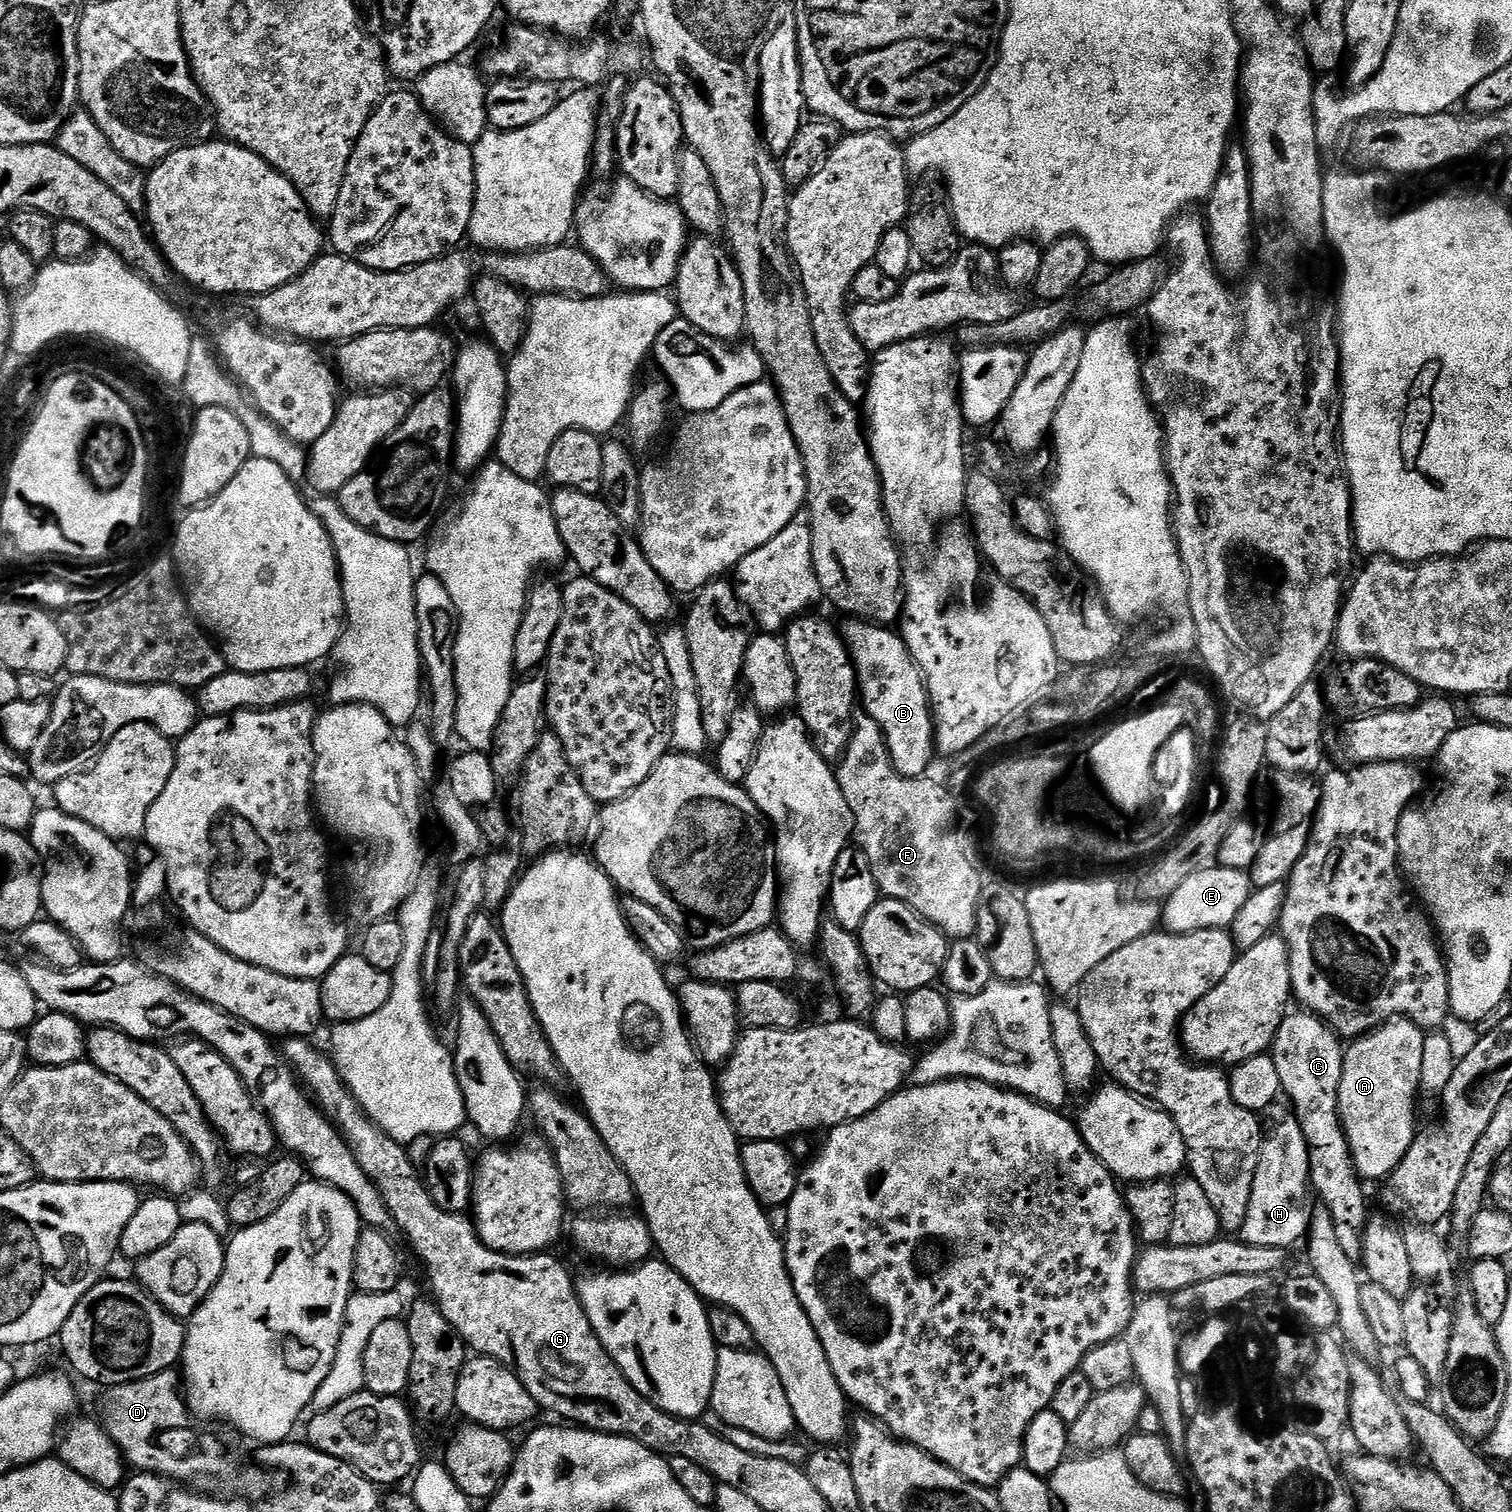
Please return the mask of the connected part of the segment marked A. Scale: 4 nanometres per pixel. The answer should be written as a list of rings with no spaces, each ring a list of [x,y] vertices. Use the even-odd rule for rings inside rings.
[[[1397,1018],[1381,1023],[1364,1036],[1355,1037],[1349,1043],[1352,1045],[1347,1045],[1338,1106],[1352,1165],[1356,1175],[1365,1181],[1391,1177],[1414,1142],[1418,1131],[1416,1094],[1421,1091],[1425,1037],[1411,1020]]]

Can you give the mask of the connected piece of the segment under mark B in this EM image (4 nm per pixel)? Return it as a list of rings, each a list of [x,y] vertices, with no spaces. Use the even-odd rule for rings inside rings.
[[[855,618],[847,623],[844,630],[842,628],[842,640],[856,671],[863,711],[878,722],[897,773],[913,778],[923,777],[928,764],[934,759],[934,725],[928,689],[924,687],[920,669],[912,661],[904,639],[891,627]]]

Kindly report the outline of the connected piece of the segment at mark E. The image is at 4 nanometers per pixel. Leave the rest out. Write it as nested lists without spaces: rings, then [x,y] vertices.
[[[1209,866],[1199,868],[1170,898],[1162,904],[1162,924],[1169,932],[1186,934],[1207,928],[1231,929],[1238,912],[1253,894],[1252,882],[1247,871],[1239,872],[1233,868]]]

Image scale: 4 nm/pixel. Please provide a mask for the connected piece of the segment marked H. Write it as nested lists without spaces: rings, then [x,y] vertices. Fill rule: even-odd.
[[[1294,1118],[1280,1120],[1272,1129],[1267,1129],[1260,1146],[1258,1170],[1254,1174],[1254,1186],[1250,1190],[1250,1206],[1246,1206],[1244,1225],[1240,1227],[1239,1235],[1248,1244],[1254,1246],[1278,1246],[1291,1249],[1305,1239],[1307,1226],[1310,1222],[1310,1166],[1308,1165],[1308,1147],[1302,1138],[1302,1128]]]

